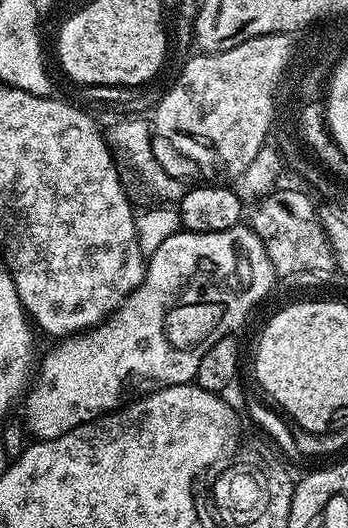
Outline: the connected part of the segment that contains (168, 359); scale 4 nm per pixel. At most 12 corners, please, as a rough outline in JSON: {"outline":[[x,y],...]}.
{"outline":[[250,226],[181,229],[37,367],[56,439],[192,382],[277,282]]}

